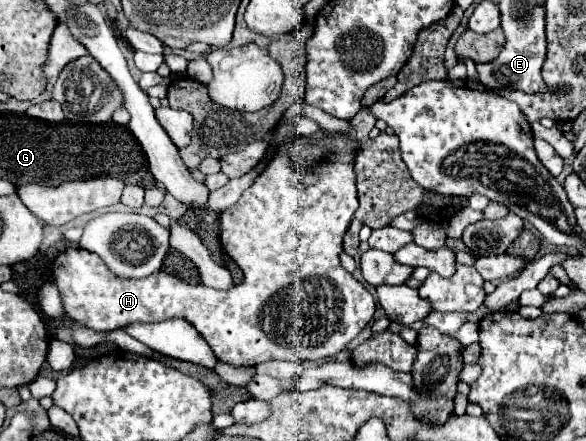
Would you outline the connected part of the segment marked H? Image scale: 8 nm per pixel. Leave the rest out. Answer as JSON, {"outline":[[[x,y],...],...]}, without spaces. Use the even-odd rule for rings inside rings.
{"outline":[[[320,130],[320,132],[316,132],[308,137],[296,135],[294,138],[286,140],[286,142],[280,146],[278,154],[272,158],[272,162],[266,166],[266,170],[264,170],[264,172],[256,178],[256,182],[240,196],[240,200],[238,200],[234,206],[230,206],[228,210],[222,212],[222,216],[220,216],[220,222],[222,222],[220,240],[222,240],[222,246],[224,246],[224,250],[228,252],[228,256],[230,256],[230,258],[240,266],[240,270],[244,272],[244,282],[242,282],[242,284],[232,286],[230,290],[222,292],[222,290],[212,290],[212,288],[208,288],[208,286],[204,286],[204,284],[196,284],[196,286],[186,284],[186,282],[178,280],[176,276],[172,276],[172,274],[168,274],[168,272],[162,272],[162,270],[160,270],[160,272],[154,272],[154,274],[150,274],[150,276],[146,276],[146,278],[120,278],[120,276],[112,274],[112,272],[108,270],[108,266],[106,266],[102,260],[98,260],[98,256],[96,256],[94,252],[88,252],[88,250],[84,250],[84,248],[68,248],[68,250],[64,250],[62,254],[58,254],[58,256],[54,258],[54,262],[52,262],[52,280],[54,280],[54,284],[56,284],[58,292],[60,292],[62,306],[64,306],[64,314],[66,314],[70,320],[74,320],[74,322],[78,322],[78,324],[82,324],[82,326],[86,326],[86,328],[92,328],[92,330],[96,330],[96,332],[118,330],[118,328],[124,328],[124,326],[134,324],[134,322],[162,322],[162,320],[170,320],[170,318],[184,318],[184,320],[188,320],[192,326],[196,326],[196,330],[202,334],[202,338],[204,338],[204,340],[208,342],[208,346],[212,348],[214,356],[216,356],[220,362],[230,364],[230,366],[256,366],[256,364],[262,364],[262,362],[266,362],[266,360],[298,360],[298,362],[306,362],[306,360],[324,360],[324,358],[334,356],[334,354],[340,352],[352,338],[358,336],[358,332],[372,320],[374,308],[376,308],[372,294],[370,294],[350,272],[346,272],[346,270],[342,268],[340,258],[338,258],[340,252],[342,252],[342,238],[344,238],[344,232],[348,230],[350,220],[352,220],[352,216],[354,216],[354,212],[356,212],[356,208],[358,208],[356,184],[354,184],[354,160],[358,153],[359,146],[356,142],[345,138],[346,136],[340,136],[337,133],[334,134],[327,130]],[[298,137],[300,137],[301,140],[302,138],[308,140],[308,142],[315,142],[319,140],[319,138],[330,139],[330,142],[332,142],[330,158],[328,158],[324,164],[316,166],[314,170],[308,170],[308,174],[304,174],[304,176],[296,174],[294,168],[290,168],[290,156],[286,156],[286,148],[290,148],[290,144]]]}

